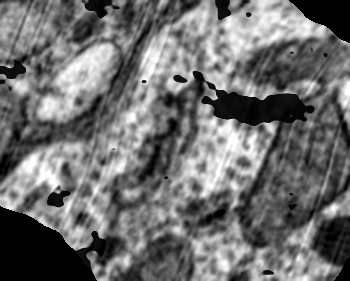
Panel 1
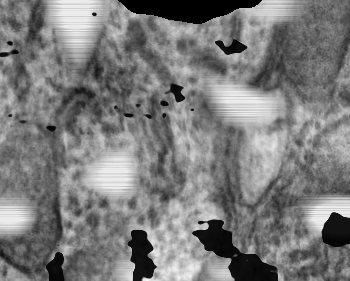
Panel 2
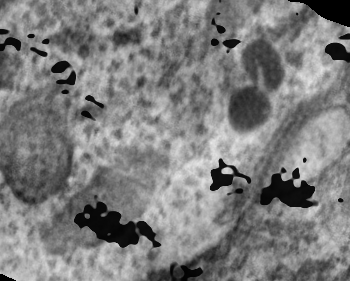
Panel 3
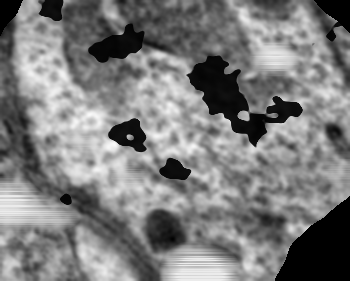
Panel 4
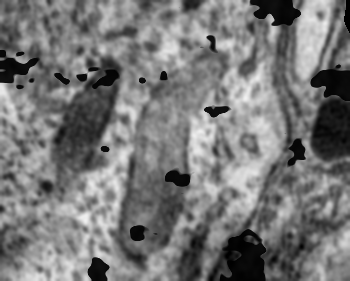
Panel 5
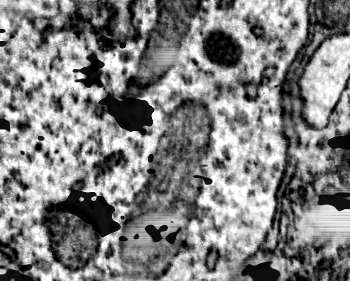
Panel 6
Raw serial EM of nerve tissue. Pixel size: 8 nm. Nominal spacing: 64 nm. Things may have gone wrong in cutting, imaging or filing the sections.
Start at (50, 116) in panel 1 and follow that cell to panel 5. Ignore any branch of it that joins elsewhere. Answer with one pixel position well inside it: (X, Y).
(314, 21)

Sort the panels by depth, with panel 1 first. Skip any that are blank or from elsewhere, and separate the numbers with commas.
1, 2, 4, 3, 6, 5

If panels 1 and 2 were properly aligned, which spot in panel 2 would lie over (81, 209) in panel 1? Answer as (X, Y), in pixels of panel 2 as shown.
(186, 48)

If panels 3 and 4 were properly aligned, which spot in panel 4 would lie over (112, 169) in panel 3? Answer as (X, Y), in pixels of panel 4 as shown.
(135, 85)

